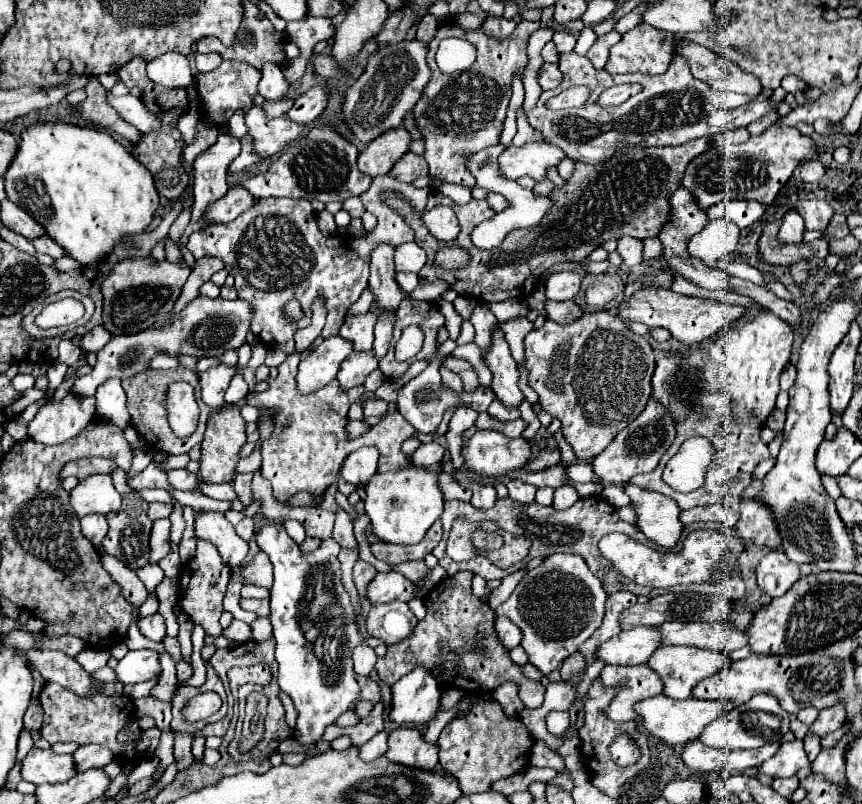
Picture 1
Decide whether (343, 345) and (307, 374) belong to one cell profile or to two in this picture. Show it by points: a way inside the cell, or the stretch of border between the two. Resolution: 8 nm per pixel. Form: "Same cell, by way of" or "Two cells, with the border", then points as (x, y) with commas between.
Same cell, by way of (325, 363)

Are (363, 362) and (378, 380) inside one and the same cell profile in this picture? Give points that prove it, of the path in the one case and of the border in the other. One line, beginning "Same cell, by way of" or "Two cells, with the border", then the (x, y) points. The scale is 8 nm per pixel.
Two cells, with the border (363, 387), (366, 378), (373, 371), (376, 371), (376, 368), (379, 367)

